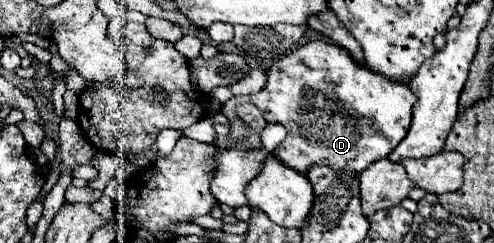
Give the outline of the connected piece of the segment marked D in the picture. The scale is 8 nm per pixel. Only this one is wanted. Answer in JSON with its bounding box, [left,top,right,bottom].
[219,41,417,175]

